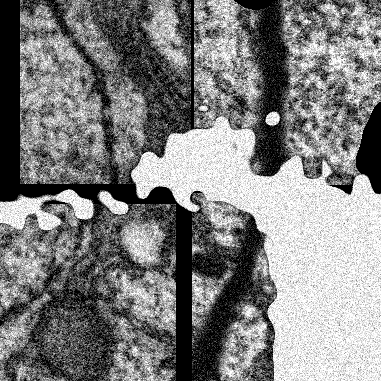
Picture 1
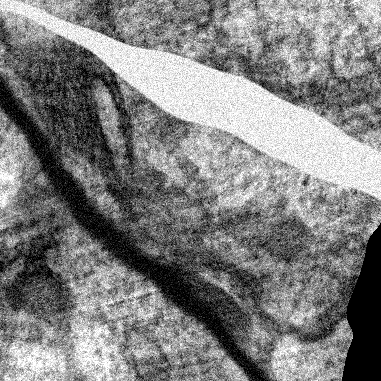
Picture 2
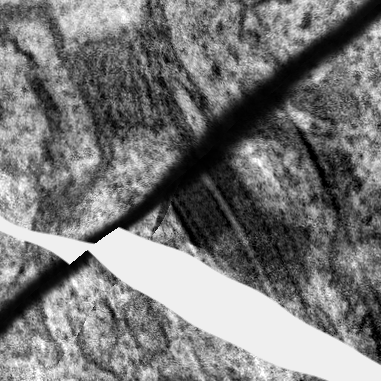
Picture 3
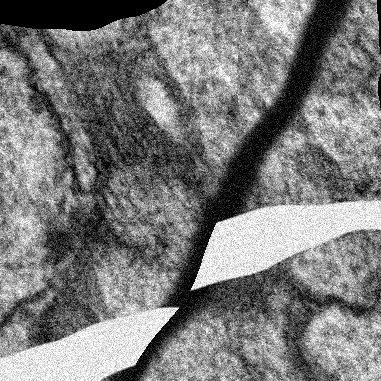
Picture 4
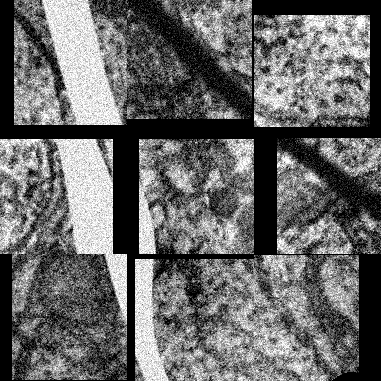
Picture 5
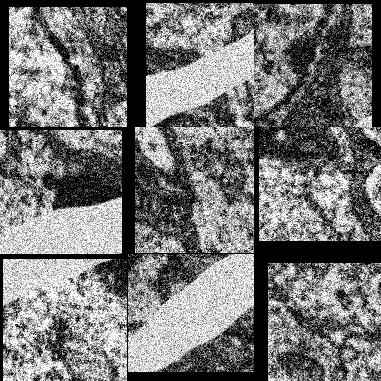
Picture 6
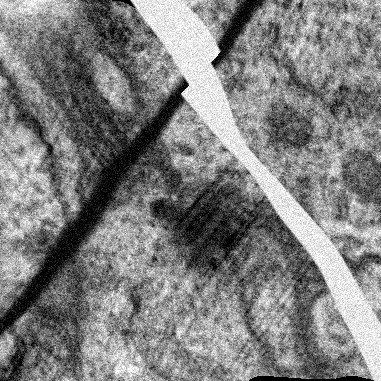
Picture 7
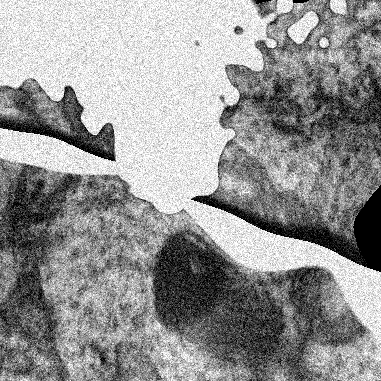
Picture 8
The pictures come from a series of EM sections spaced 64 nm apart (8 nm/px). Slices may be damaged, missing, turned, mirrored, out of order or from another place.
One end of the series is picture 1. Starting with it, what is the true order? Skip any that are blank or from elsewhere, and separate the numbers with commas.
1, 5, 7, 6, 4, 2, 8, 3

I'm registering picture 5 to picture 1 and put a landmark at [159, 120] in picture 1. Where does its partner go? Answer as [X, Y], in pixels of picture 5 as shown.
[127, 52]

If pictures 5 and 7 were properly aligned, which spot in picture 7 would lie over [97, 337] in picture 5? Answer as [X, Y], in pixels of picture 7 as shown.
[79, 341]

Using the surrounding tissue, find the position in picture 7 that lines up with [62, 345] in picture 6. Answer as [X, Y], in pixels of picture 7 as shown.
[136, 329]

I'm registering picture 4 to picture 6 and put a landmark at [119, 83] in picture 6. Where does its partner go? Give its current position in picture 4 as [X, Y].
[111, 151]

